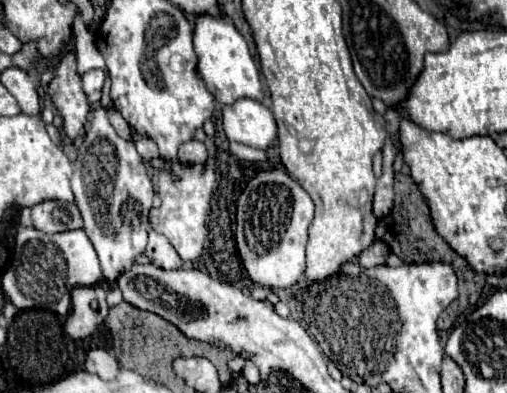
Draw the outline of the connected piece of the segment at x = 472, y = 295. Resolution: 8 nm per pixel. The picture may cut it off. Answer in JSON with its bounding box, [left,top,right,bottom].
[377,173,485,331]

